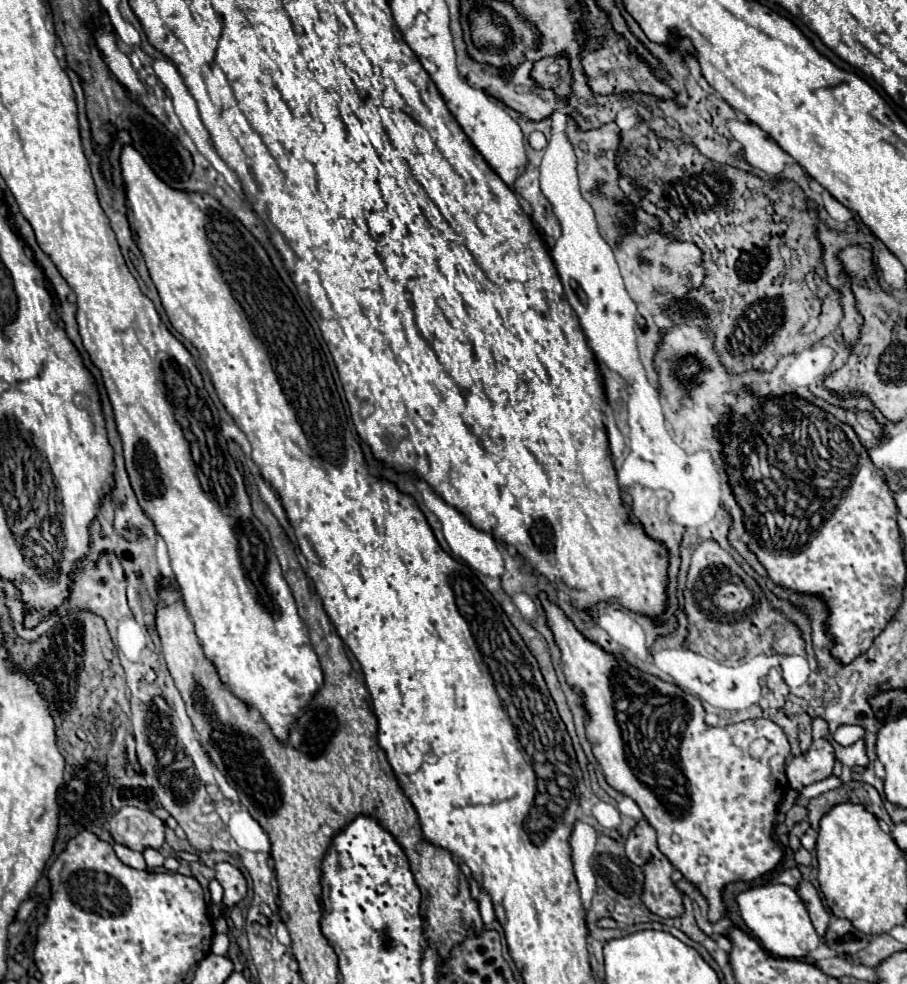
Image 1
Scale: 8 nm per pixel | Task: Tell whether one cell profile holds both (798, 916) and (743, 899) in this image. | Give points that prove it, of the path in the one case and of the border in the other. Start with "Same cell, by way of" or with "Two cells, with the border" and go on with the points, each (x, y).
Same cell, by way of (762, 896)

